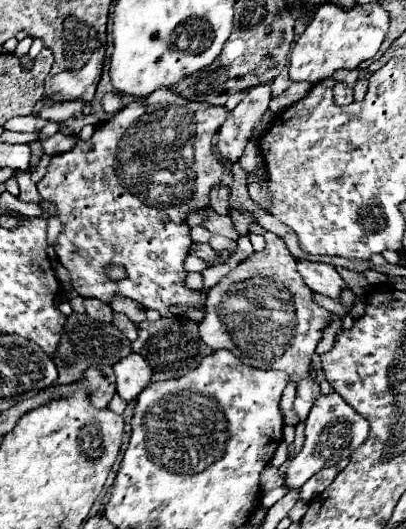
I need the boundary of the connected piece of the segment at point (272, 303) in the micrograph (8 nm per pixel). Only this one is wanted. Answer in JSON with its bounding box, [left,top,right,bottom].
[200,231,332,421]

